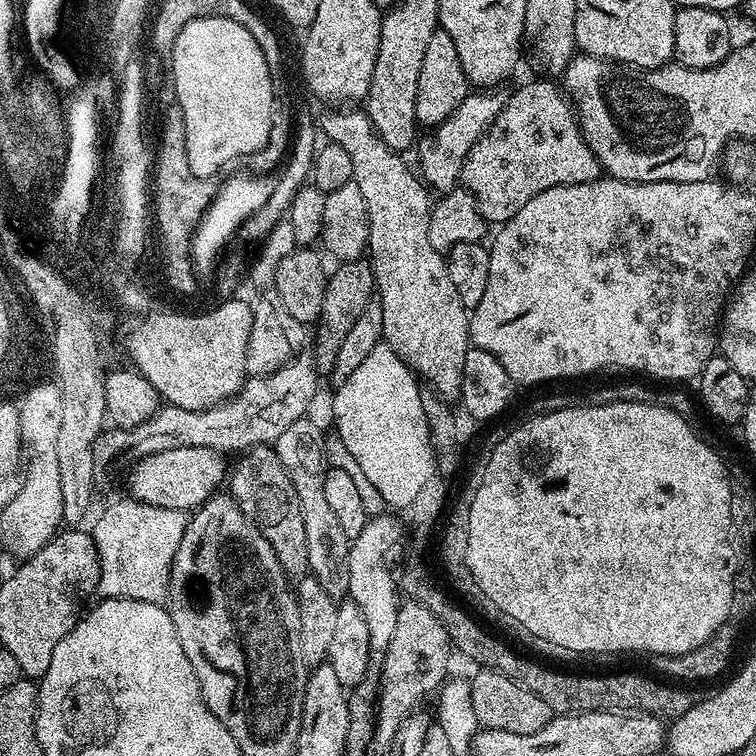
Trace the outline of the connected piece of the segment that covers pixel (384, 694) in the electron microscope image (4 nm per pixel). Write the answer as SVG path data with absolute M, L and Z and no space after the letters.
M408 598L403 601L398 610L398 622L394 622L394 638L390 638L390 646L382 654L384 666L378 675L378 691L376 703L374 705L374 727L372 730L371 743L377 748L377 753L382 754L392 747L394 738L398 734L398 726L421 707L420 704L428 695L435 693L443 685L448 672L448 648L450 652L450 641L448 631L444 629L444 624L428 608Z

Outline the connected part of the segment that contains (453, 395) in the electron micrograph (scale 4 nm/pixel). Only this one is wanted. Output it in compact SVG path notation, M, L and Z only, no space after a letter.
M332 110L322 120L322 132L329 141L340 144L354 166L352 183L362 190L366 198L370 238L367 255L373 268L375 295L382 306L383 343L388 344L398 354L403 364L408 365L423 383L434 386L438 394L452 402L459 397L462 386L462 366L470 347L468 338L469 309L462 306L454 282L450 282L450 270L445 253L440 252L430 240L430 199L425 181L415 171L408 169L405 157L390 146L386 146L376 133L367 111L348 112L352 110Z

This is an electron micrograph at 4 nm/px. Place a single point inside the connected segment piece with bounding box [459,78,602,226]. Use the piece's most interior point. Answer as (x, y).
(536, 143)

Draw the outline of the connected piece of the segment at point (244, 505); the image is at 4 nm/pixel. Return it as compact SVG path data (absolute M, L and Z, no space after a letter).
M254 445L247 451L241 451L240 461L230 468L230 495L232 501L258 526L258 530L270 542L284 575L289 578L303 578L309 575L308 563L310 554L306 547L306 522L302 522L302 506L298 502L298 490L294 490L294 482L290 482L290 474L286 474L286 466L282 466L282 458L278 458L275 447Z

